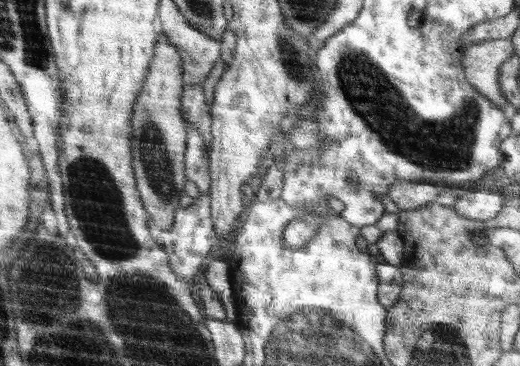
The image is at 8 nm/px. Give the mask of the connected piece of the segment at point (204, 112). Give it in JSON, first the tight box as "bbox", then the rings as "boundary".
{"bbox":[184,83,212,153],"boundary":[[[203,83],[184,85],[184,120],[188,120],[188,126],[196,126],[202,135],[206,152],[210,153],[212,146],[211,134],[211,110],[206,103]]]}

